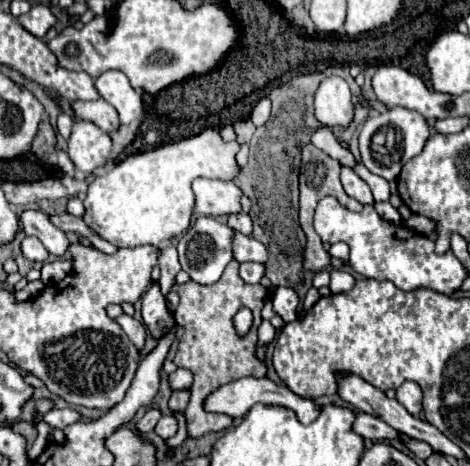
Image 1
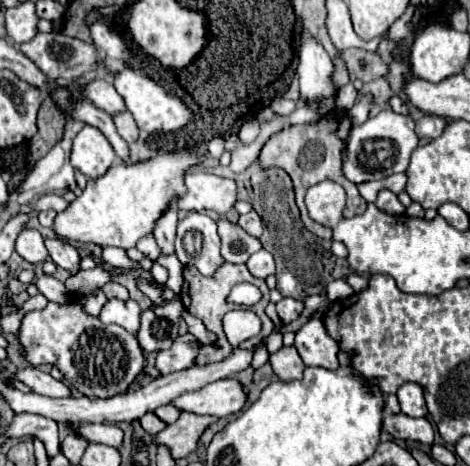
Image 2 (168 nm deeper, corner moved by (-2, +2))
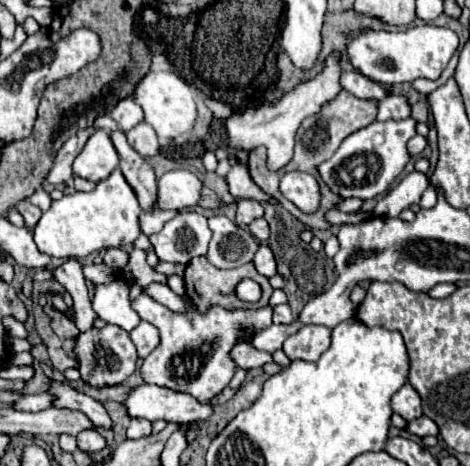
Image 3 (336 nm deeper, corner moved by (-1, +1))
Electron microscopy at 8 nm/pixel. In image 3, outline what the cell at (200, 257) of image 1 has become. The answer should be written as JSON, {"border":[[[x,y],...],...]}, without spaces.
{"border":[[[179,211],[177,217],[167,221],[163,229],[149,237],[153,243],[153,249],[159,257],[159,261],[171,261],[171,263],[189,263],[197,255],[207,253],[207,245],[211,241],[211,229],[207,227],[207,217],[195,211]]]}

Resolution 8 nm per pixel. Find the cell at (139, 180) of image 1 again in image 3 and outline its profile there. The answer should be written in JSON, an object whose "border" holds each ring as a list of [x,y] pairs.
{"border":[[[117,167],[107,179],[97,183],[95,191],[73,193],[53,201],[33,227],[33,241],[37,243],[39,251],[49,257],[87,257],[109,247],[131,245],[139,237],[139,215],[139,201]]]}

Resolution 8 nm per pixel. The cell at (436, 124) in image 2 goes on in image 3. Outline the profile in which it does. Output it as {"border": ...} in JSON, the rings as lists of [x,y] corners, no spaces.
{"border":[[[421,135],[411,137],[411,139],[409,139],[409,143],[407,143],[407,149],[409,149],[411,157],[417,157],[425,147],[427,147],[427,139],[425,139],[425,137],[421,137]]]}

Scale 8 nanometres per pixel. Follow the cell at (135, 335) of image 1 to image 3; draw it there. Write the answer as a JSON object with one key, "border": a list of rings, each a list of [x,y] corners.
{"border":[[[115,277],[111,283],[105,285],[95,283],[93,311],[99,315],[99,319],[119,325],[125,331],[135,329],[141,321],[137,311],[131,309],[129,283],[123,277]]]}

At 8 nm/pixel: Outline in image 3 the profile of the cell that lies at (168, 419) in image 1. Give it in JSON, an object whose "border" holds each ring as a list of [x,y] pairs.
{"border":[[[131,419],[131,425],[127,429],[127,439],[141,439],[151,435],[151,421],[147,419]]]}

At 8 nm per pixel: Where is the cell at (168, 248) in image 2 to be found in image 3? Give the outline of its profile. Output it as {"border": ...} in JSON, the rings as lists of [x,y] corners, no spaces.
{"border":[[[115,131],[111,133],[113,145],[119,153],[119,167],[127,179],[127,183],[131,185],[131,189],[135,191],[141,209],[143,211],[151,211],[155,201],[157,201],[157,177],[153,173],[153,167],[149,165],[149,161],[145,157],[141,157],[125,139],[123,131]]]}

